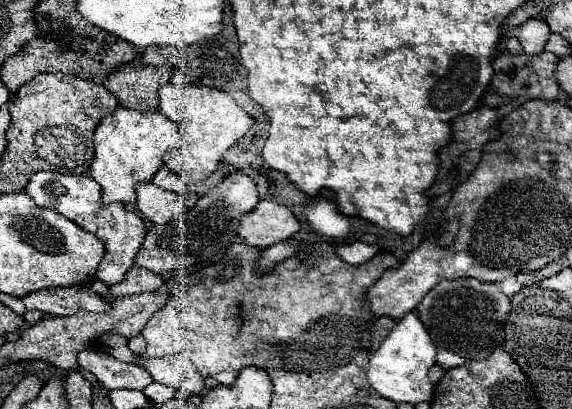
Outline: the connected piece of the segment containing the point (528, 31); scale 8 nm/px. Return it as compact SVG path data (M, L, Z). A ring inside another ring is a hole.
M541 18L525 20L517 30L517 38L523 44L523 50L527 56L541 54L545 42L549 40L549 34L551 34L549 26Z

